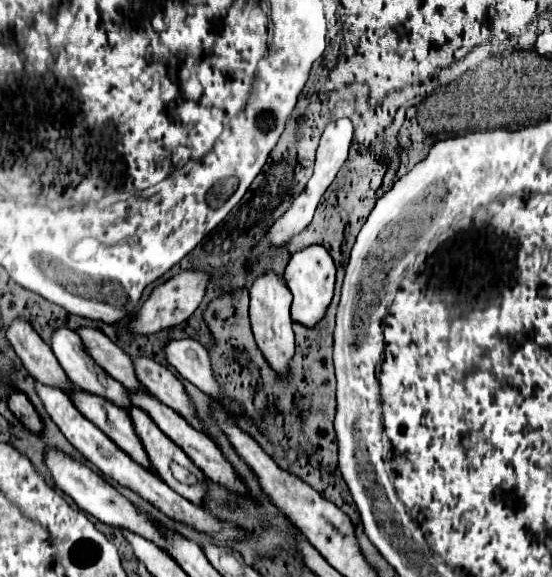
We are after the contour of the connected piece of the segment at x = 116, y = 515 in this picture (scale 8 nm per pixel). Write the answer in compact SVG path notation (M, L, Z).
M48 447L44 451L44 465L46 469L50 471L50 477L54 481L54 485L66 493L82 511L94 515L98 521L102 523L108 523L108 525L118 525L118 527L126 527L134 533L140 533L142 537L146 537L148 541L154 541L158 547L164 545L164 539L160 533L156 533L156 527L152 527L152 523L142 515L138 513L138 509L124 497L120 495L110 483L104 481L104 477L100 477L96 471L92 471L90 467L82 465L76 457L72 457L70 453L62 451L62 449L56 449L56 447Z

